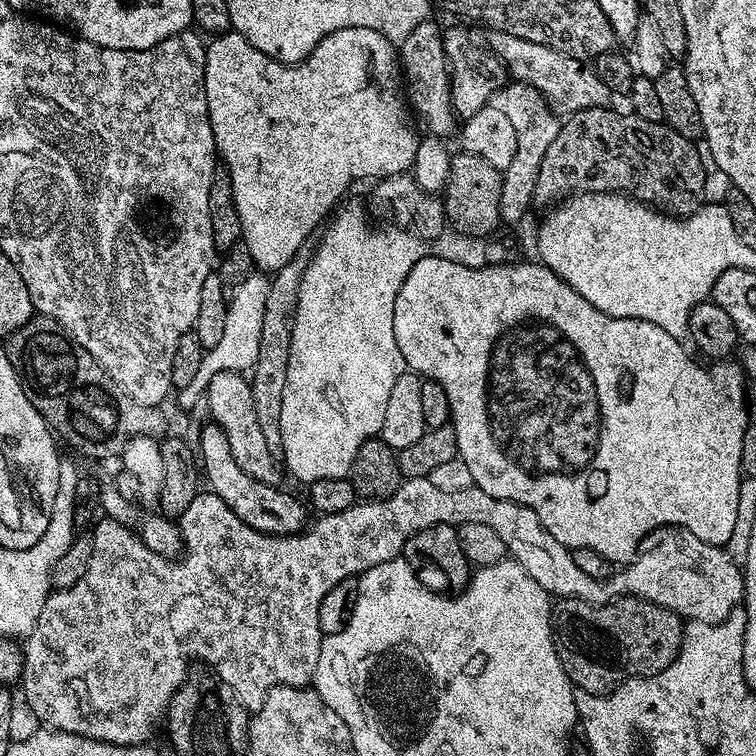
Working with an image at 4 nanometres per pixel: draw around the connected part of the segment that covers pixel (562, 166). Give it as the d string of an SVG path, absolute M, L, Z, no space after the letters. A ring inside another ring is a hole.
M584 108L580 112L571 113L561 123L538 170L535 203L552 206L567 197L575 196L577 192L611 192L635 197L675 217L690 216L704 207L706 174L702 166L701 149L696 149L697 145L693 141L678 134L666 123L644 121L633 114L623 116L616 111L612 108Z

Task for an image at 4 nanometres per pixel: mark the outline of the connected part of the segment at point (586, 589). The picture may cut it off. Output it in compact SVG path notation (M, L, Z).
M427 478L422 480L405 479L398 486L398 490L394 490L394 494L390 494L385 500L364 500L352 504L350 510L342 510L338 514L330 514L329 516L320 516L316 518L313 524L311 521L303 532L296 532L293 536L271 536L246 526L246 522L242 522L242 518L238 518L238 514L234 514L234 510L230 510L230 506L226 506L226 502L222 502L222 498L218 498L211 490L204 490L196 495L194 502L190 502L190 506L178 517L178 525L183 540L182 558L168 559L159 556L141 542L139 535L131 527L124 527L114 520L100 518L100 521L96 524L96 529L91 529L90 532L92 553L90 554L90 566L86 570L86 574L82 574L82 578L78 578L78 582L74 582L74 586L53 591L46 598L46 602L36 619L34 630L23 641L22 683L24 682L24 700L28 703L29 710L44 723L41 725L57 732L78 734L91 740L101 740L107 744L117 744L118 746L148 744L151 741L151 736L155 734L160 720L162 724L165 719L168 703L172 701L177 690L184 685L184 681L189 679L188 660L201 660L202 663L209 664L220 675L221 682L233 692L231 695L234 697L235 703L241 704L245 710L258 709L262 706L262 702L266 702L268 691L277 688L280 684L285 684L291 688L302 688L313 683L318 658L320 657L320 641L322 639L320 623L318 622L318 606L322 606L322 598L326 598L326 594L330 594L330 590L334 590L334 586L338 586L338 582L359 577L361 572L370 570L382 562L397 559L403 553L404 543L410 537L439 524L451 524L453 526L481 524L482 526L490 526L490 530L494 530L494 534L498 534L498 538L502 538L505 553L517 564L520 564L522 570L526 570L526 574L530 574L530 578L534 578L534 582L538 582L538 586L542 586L542 590L546 590L549 597L552 598L571 598L584 600L588 604L607 604L608 601L617 598L637 596L639 600L648 600L651 604L657 604L666 610L677 612L685 621L701 620L711 624L725 620L732 612L732 609L737 607L744 598L744 574L741 565L735 564L727 556L723 547L702 542L698 538L694 538L694 534L683 530L677 533L679 535L678 539L674 538L670 542L664 543L662 549L656 548L650 552L647 552L647 550L641 551L635 560L623 565L619 570L613 571L608 579L595 580L590 578L588 574L578 570L578 566L574 566L572 552L544 529L538 514L534 514L534 510L530 510L513 500L494 498L475 486L466 490L457 490L454 494L446 494L443 490L437 490L435 486L430 486Z

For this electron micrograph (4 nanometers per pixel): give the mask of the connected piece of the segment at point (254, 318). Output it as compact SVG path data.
M253 272L246 280L232 290L228 300L228 308L225 321L224 333L221 341L216 346L205 351L202 363L198 366L197 376L193 377L190 385L184 386L177 391L178 406L182 410L192 410L206 394L209 379L216 373L238 372L246 374L251 371L258 358L258 349L261 345L262 317L266 310L266 297L269 293L271 281L267 275Z

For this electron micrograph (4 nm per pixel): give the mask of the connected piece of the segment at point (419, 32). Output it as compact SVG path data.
M431 22L420 24L402 41L398 48L402 65L402 80L406 85L406 100L411 111L420 115L419 123L428 127L431 135L448 138L458 128L458 117L452 107L452 89L446 71L444 36Z

